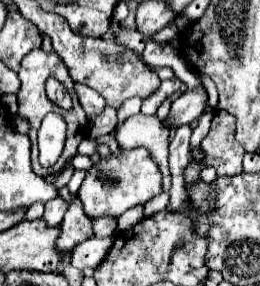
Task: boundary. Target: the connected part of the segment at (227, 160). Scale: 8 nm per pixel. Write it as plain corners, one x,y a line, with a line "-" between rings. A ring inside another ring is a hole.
216,111
210,133
204,137
204,141
200,145
204,159
192,161
184,169
186,185
198,183
204,167
214,167
218,177
222,177
222,175
232,177
232,175
242,173
244,149
236,143
234,133
236,133
236,119
226,111

